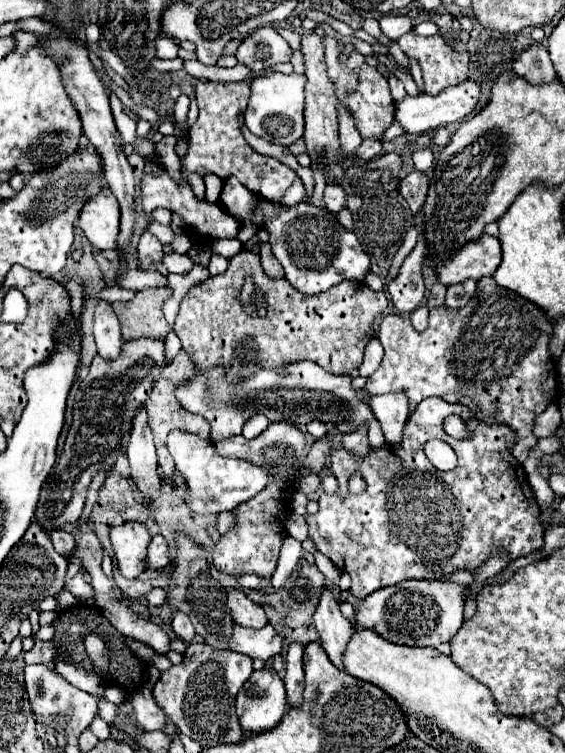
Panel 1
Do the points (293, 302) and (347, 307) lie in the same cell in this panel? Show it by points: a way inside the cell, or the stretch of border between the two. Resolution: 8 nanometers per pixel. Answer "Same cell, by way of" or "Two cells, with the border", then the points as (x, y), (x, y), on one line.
Same cell, by way of (308, 322), (325, 322), (342, 306)

